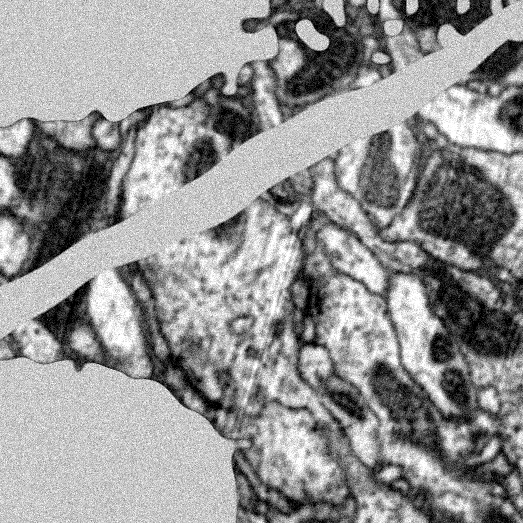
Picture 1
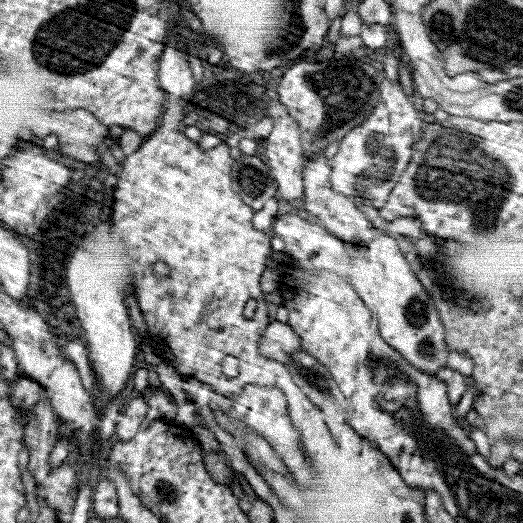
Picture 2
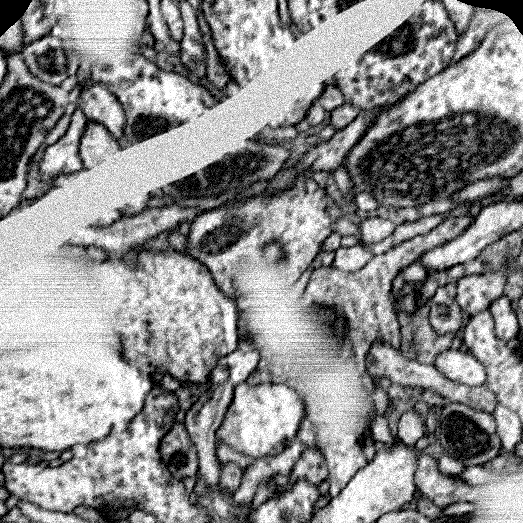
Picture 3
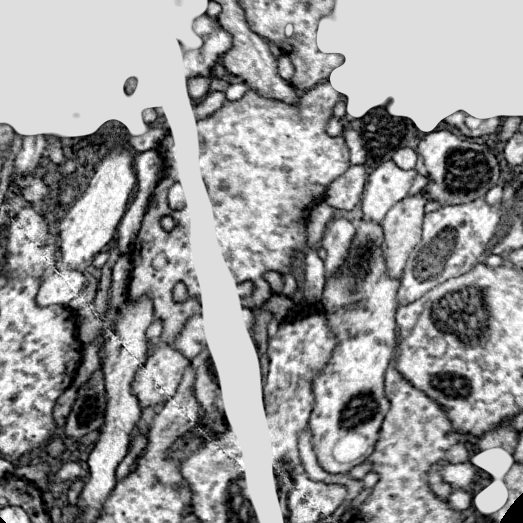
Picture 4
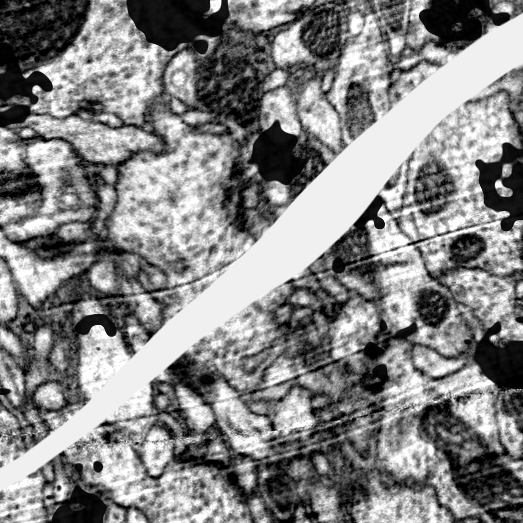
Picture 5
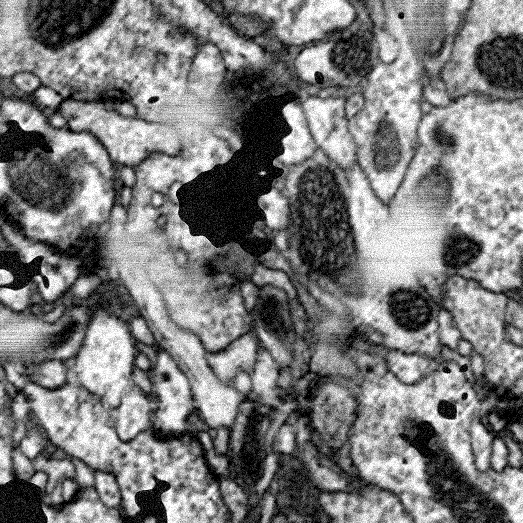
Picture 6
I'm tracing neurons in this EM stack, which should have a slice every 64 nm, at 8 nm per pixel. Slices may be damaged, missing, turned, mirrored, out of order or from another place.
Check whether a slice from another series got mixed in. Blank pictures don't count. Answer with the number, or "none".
3

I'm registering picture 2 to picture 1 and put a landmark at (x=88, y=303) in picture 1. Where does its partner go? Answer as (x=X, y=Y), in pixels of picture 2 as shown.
(x=70, y=282)

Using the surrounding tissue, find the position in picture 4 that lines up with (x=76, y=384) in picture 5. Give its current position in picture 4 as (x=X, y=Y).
(x=62, y=212)

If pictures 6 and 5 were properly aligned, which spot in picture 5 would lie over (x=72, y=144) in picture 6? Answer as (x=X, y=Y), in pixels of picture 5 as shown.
(x=47, y=150)

